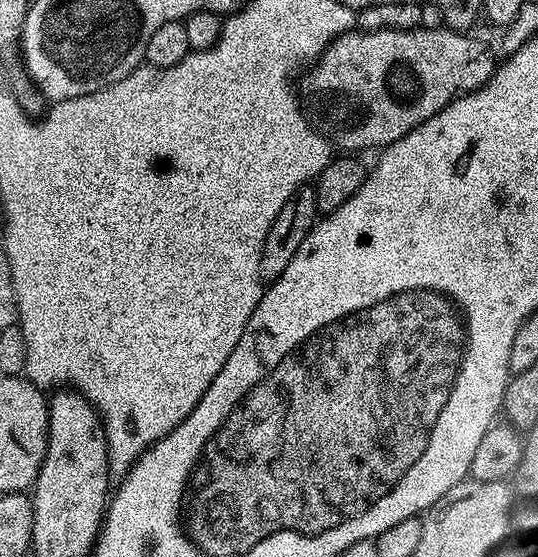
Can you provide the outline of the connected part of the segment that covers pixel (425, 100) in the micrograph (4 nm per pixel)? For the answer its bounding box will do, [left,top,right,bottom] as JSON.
[296,25,496,152]

